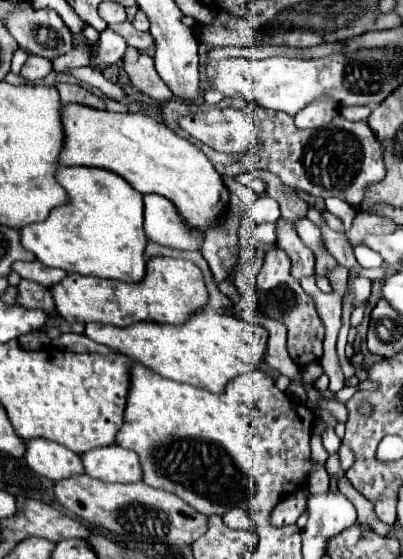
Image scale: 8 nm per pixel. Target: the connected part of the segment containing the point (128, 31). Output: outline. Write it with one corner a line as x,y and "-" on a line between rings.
124,21
124,23
118,23
118,25
108,25
108,27
114,29
116,33
120,33
128,41
128,45
136,47
138,51
146,51
146,49
156,45
156,41
152,39
152,35
148,31
136,31
130,21

